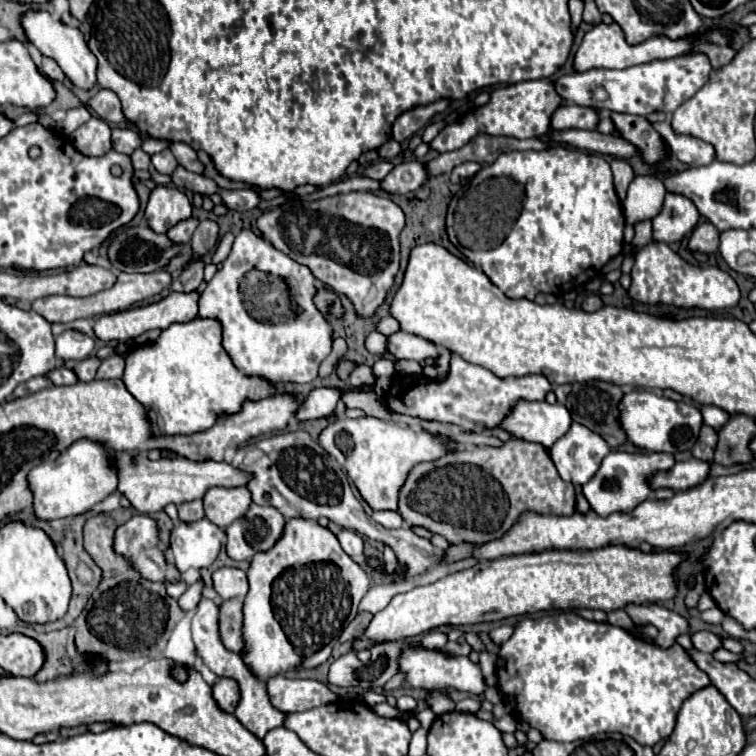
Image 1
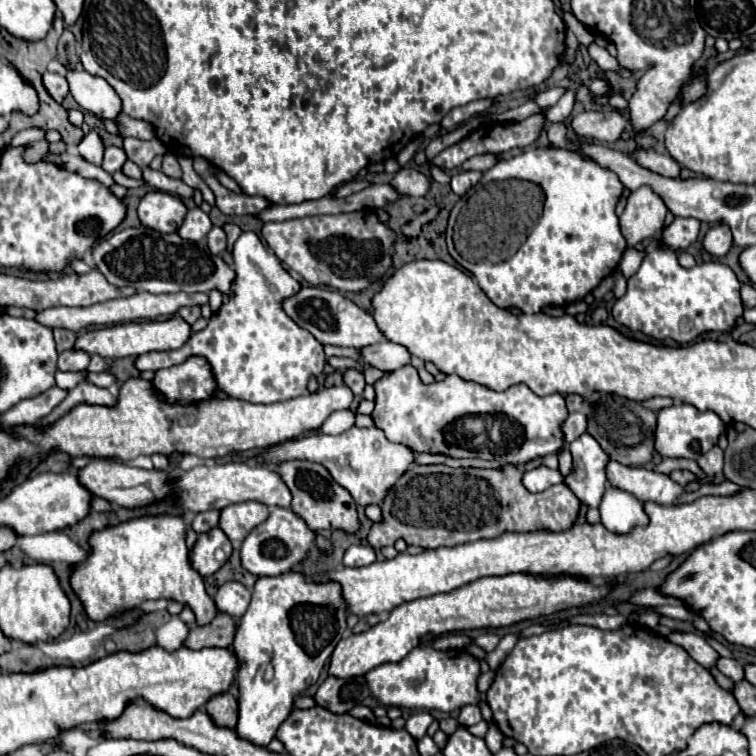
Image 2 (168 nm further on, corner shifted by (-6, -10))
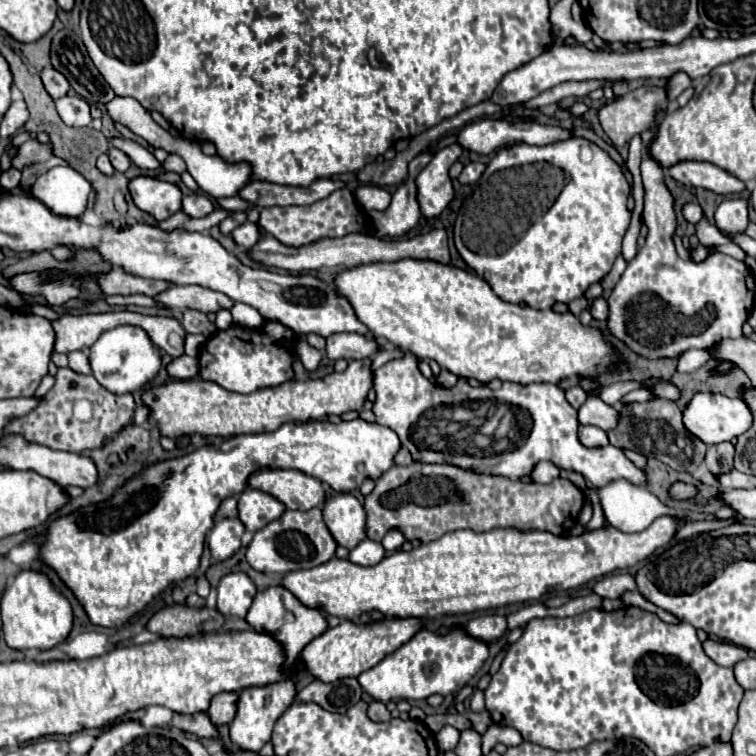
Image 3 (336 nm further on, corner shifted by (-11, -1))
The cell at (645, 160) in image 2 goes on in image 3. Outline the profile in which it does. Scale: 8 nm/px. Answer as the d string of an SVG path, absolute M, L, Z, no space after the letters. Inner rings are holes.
M678 162L676 166L668 168L668 174L676 182L682 182L686 186L702 186L718 194L742 192L746 188L742 180L708 162Z

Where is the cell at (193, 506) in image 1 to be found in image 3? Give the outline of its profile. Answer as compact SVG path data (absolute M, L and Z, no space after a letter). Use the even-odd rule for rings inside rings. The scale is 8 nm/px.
M232 496L232 498L226 498L226 500L220 504L216 516L218 516L218 518L236 518L236 516L238 516L238 512L236 512L236 498L234 498L234 496Z

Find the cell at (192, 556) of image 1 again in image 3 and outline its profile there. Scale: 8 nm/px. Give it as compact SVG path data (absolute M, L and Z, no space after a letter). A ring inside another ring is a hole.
M218 518L208 532L208 546L212 552L212 560L222 562L230 558L240 548L240 538L244 534L244 526L238 518Z

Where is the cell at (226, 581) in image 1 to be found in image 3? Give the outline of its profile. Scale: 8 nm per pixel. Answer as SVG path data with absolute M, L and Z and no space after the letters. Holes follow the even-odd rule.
M232 572L226 574L220 584L216 586L218 590L218 610L224 616L240 616L244 618L246 612L252 606L252 598L256 594L254 582L244 574L244 572Z

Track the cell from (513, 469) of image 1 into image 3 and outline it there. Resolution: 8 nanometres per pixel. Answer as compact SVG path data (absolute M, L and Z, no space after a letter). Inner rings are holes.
M414 462L410 466L392 466L376 480L376 488L370 496L366 496L366 534L370 540L380 542L390 528L396 528L404 534L406 540L422 540L432 542L446 532L470 528L474 532L488 532L492 528L518 528L518 530L548 530L552 534L568 532L576 522L578 514L584 506L584 494L570 480L556 478L550 484L534 484L534 482L512 482L504 476L480 474L474 470L464 470L452 464L426 464Z

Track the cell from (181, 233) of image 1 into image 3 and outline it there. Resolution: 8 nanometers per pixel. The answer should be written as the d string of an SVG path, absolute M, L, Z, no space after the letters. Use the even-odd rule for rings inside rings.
M192 194L192 196L184 196L182 200L182 212L190 218L204 218L214 210L214 204L210 198L202 196L202 194Z

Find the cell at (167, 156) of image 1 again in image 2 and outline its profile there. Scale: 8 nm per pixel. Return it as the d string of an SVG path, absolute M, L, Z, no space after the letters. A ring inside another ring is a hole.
M165 155L165 159L163 159L163 169L161 169L167 177L173 177L173 179L181 179L181 167L179 167L179 163L177 163L177 159L175 159L175 155Z

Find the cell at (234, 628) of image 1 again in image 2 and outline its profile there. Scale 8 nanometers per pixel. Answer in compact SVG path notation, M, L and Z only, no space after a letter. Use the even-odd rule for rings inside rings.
M217 613L215 619L203 627L195 627L189 631L185 645L191 649L199 647L231 647L235 637L235 621L229 615Z

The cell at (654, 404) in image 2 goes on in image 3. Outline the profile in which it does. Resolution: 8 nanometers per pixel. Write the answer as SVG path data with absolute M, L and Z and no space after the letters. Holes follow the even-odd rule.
M638 388L638 390L630 392L630 394L626 394L622 398L622 402L648 402L648 400L654 400L654 398L656 396L654 396L654 392L650 388Z

